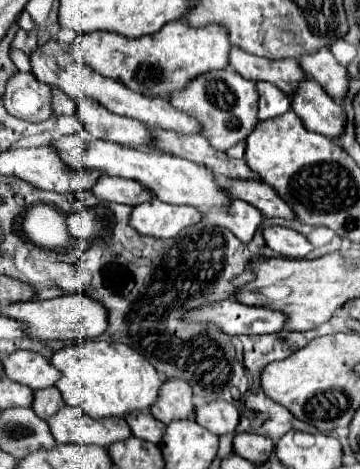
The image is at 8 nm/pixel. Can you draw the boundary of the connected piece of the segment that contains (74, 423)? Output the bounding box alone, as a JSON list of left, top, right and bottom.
[47,405,133,449]

